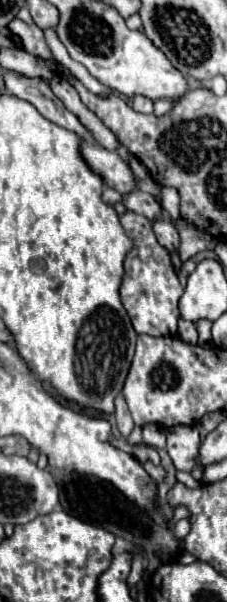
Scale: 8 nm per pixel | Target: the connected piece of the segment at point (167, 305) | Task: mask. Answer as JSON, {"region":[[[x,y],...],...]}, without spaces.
{"region":[[[125,211],[119,217],[127,237],[133,241],[133,249],[127,253],[125,259],[125,277],[121,285],[121,301],[127,309],[131,323],[137,333],[147,335],[175,335],[177,333],[177,321],[179,321],[179,297],[183,293],[183,285],[179,283],[177,271],[171,263],[169,251],[159,245],[155,239],[155,233],[151,231],[151,221],[143,215],[137,215],[133,211]]]}

